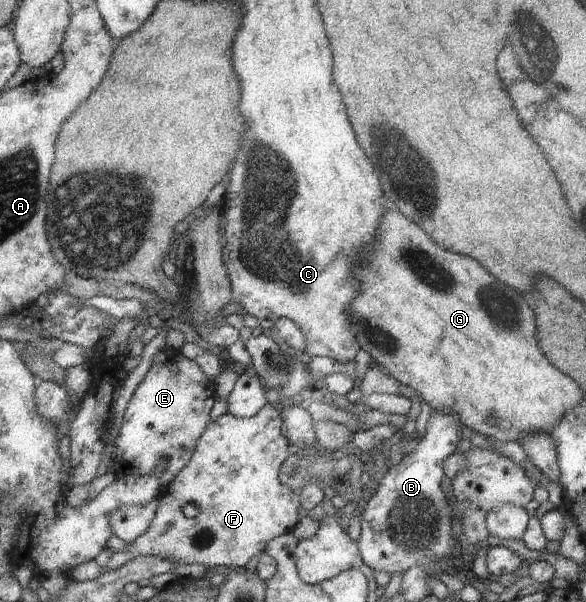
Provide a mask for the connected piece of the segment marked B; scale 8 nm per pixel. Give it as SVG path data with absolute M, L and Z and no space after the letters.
M433 410L425 435L410 453L380 478L372 497L365 502L357 542L365 564L375 572L387 572L391 576L421 567L427 576L438 579L435 568L447 573L456 565L458 524L441 480L446 476L445 461L458 451L462 426L454 413Z

